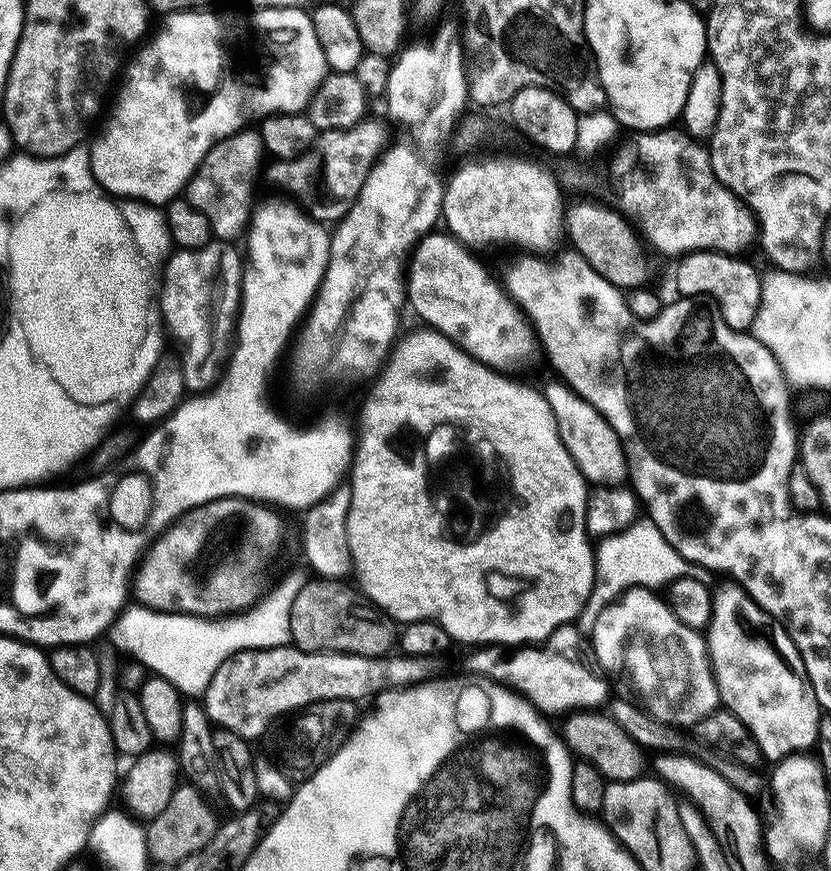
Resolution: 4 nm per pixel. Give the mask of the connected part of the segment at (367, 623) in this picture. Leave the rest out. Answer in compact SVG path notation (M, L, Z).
M312 578L298 590L298 598L294 598L294 606L290 606L291 643L303 652L345 652L355 656L383 657L398 640L398 628L391 616L381 612L371 600L359 591L344 588L344 584L323 578Z

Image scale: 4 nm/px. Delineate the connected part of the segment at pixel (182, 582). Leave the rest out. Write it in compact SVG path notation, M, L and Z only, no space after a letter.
M224 496L221 500L212 500L209 504L203 504L197 508L191 508L185 512L179 520L168 525L168 529L160 533L149 544L147 552L144 553L134 573L134 596L137 596L139 603L145 608L153 608L155 612L182 612L186 616L202 616L205 618L221 618L243 612L251 608L269 587L268 567L276 556L276 551L284 544L284 528L280 525L278 517L270 511L269 505L264 502L257 502L244 499L239 496Z

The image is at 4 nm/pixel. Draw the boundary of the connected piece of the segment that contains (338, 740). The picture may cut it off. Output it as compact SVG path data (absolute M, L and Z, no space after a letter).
M322 700L319 704L309 704L307 708L291 713L287 718L277 719L270 729L270 737L281 766L289 772L287 775L307 778L317 772L333 752L348 741L358 723L356 708L358 704L354 700Z

